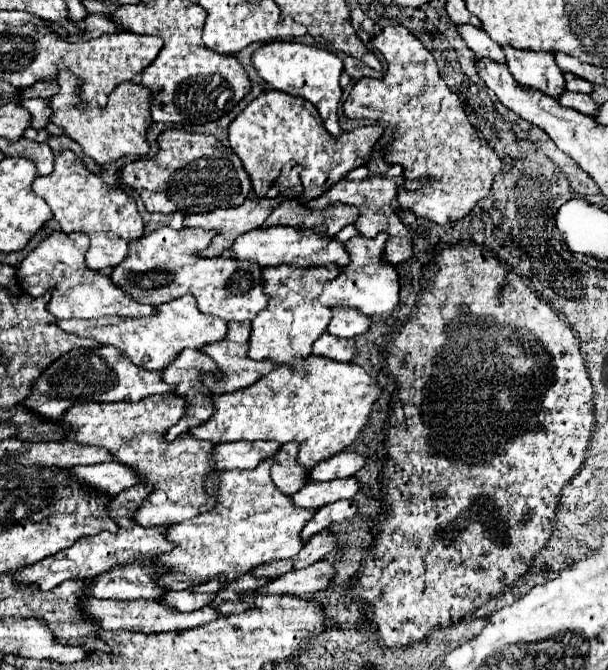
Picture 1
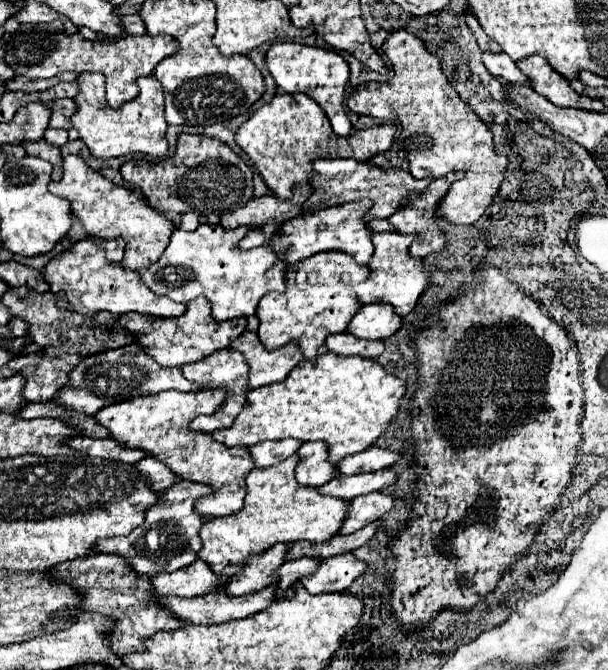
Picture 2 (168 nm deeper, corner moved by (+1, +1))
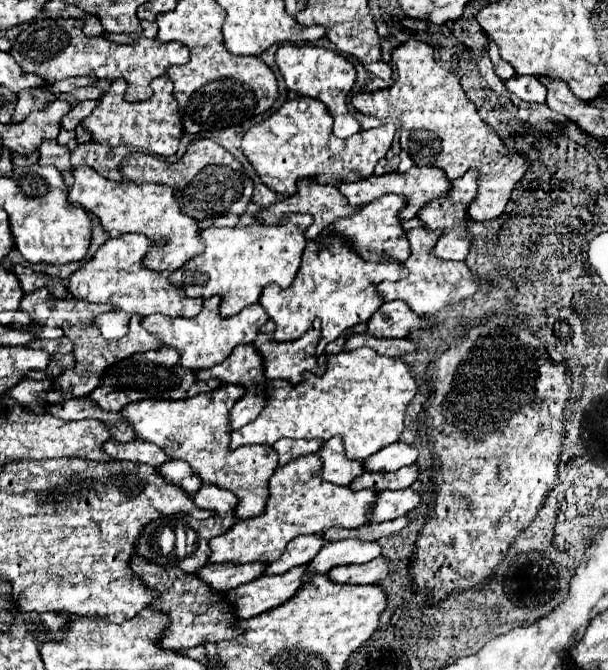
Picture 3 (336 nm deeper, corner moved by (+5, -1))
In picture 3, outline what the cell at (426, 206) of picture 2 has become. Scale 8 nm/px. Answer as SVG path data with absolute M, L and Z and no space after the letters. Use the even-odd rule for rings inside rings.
M469 170L465 176L453 180L453 188L449 192L447 198L439 198L435 202L431 202L429 206L425 206L421 212L419 212L419 218L425 222L425 228L427 230L441 230L441 238L439 242L435 244L433 248L433 254L437 258L443 258L443 260L465 260L467 254L469 254L469 248L471 248L471 234L467 232L467 206L471 204L471 200L475 200L475 194L477 194L477 178L479 178L479 172L477 170Z

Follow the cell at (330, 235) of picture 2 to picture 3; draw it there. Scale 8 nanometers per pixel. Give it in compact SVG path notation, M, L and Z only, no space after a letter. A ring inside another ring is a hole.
M387 194L381 196L377 200L373 200L371 204L363 206L361 212L341 218L331 226L331 232L343 234L353 248L365 258L365 260L373 260L373 262L385 262L387 258L391 260L399 260L405 262L411 254L411 244L407 242L407 232L401 226L401 218L399 212L407 206L407 200L403 200L399 194Z

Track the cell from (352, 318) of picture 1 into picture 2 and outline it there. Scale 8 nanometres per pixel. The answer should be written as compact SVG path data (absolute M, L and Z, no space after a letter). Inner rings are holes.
M375 302L375 304L365 304L359 308L359 312L355 312L347 332L357 338L383 340L395 334L399 328L401 328L401 318L393 312L393 306L385 302Z

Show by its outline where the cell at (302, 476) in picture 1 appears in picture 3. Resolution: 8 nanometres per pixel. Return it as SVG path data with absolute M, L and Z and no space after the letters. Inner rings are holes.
M333 436L319 452L323 460L323 480L339 486L349 486L359 474L363 474L363 462L355 462L343 452L343 438Z

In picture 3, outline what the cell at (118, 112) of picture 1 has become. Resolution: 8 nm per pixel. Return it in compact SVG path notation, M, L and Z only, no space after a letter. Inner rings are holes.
M159 76L151 82L155 86L155 94L145 102L125 102L125 82L115 80L109 92L99 100L91 118L83 122L83 126L93 134L93 140L105 144L109 148L115 146L135 146L143 148L155 156L173 156L179 148L179 140L183 136L183 122L179 118L179 106L173 96L173 82L167 76Z

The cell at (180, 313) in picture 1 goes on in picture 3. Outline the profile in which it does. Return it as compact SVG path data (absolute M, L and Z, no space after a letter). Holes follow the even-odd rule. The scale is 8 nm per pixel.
M209 298L205 300L205 306L201 310L199 316L195 318L167 318L163 314L153 314L151 320L145 322L145 328L149 332L153 332L165 346L173 346L181 352L181 366L191 368L191 370L203 370L203 368L211 368L219 362L223 362L231 350L239 344L251 344L255 340L255 334L259 332L259 328L269 320L267 312L263 310L263 306L259 302L255 302L255 306L247 306L243 312L223 318L219 314L219 302L221 298Z

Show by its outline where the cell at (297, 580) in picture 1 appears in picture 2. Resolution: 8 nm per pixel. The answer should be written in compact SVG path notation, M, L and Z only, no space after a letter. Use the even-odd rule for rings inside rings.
M339 554L319 562L319 568L311 576L299 580L299 584L311 594L345 592L349 584L363 572L365 564L359 562L353 554Z

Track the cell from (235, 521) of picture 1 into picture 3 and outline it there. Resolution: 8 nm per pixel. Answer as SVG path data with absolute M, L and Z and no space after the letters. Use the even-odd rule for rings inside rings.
M309 454L305 458L297 458L281 468L275 470L275 474L271 476L269 482L269 502L267 502L267 510L257 516L257 518L249 518L249 520L239 520L229 532L217 536L211 540L211 562L237 562L237 564L245 564L245 562L275 562L279 558L279 554L283 554L287 542L291 542L293 538L301 536L301 534L321 534L331 526L339 526L339 528L357 528L363 526L371 520L371 506L375 504L375 490L351 490L349 486L335 486L331 482L323 482L323 478L319 478L319 456L317 454Z

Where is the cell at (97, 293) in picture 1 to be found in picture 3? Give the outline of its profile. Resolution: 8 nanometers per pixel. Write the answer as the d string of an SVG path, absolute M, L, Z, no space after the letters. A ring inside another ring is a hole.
M125 234L119 238L107 240L93 260L89 260L83 268L79 268L69 278L67 290L73 298L87 300L87 302L107 302L117 306L123 312L133 312L141 316L149 314L165 314L165 316L177 316L177 318L193 318L203 308L203 298L187 298L183 290L177 286L171 286L169 278L153 272L143 266L143 258L147 256L151 242L143 234Z

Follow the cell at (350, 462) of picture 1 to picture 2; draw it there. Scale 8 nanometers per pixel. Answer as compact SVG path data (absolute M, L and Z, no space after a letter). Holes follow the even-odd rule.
M367 448L367 452L355 454L355 456L345 456L337 464L337 474L339 476L351 476L351 474L361 474L361 472L377 472L383 470L395 462L399 462L397 452L381 450L381 448Z

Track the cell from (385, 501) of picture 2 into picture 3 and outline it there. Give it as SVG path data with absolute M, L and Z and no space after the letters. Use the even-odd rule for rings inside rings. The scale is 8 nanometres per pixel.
M413 488L383 490L377 494L371 522L385 522L385 520L395 520L399 516L407 516L413 508L419 506L419 502L421 502L421 496Z

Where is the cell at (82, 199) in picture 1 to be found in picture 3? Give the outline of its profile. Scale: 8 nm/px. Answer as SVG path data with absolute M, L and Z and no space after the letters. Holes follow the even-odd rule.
M87 166L73 168L73 176L75 176L75 184L69 190L69 202L77 202L87 212L99 216L101 226L111 234L129 234L129 232L145 234L153 242L153 252L147 254L143 264L149 266L151 270L155 272L177 270L177 266L183 266L183 262L203 252L203 242L199 238L201 228L197 226L197 220L189 218L179 210L173 190L167 184L113 182ZM161 238L167 240L167 244L157 248L155 244Z

